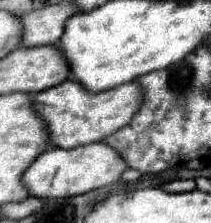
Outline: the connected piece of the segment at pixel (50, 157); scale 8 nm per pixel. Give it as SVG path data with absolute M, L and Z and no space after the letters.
M95 142L95 144L85 144L73 150L63 150L63 148L45 150L23 172L21 182L27 188L29 196L57 200L57 198L69 198L69 196L85 194L85 192L103 188L107 184L113 184L119 180L125 168L127 168L125 162L117 158L117 152L111 146L105 146L103 142Z

